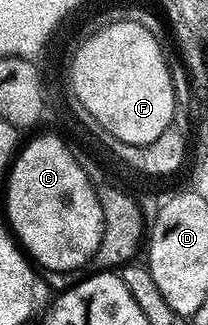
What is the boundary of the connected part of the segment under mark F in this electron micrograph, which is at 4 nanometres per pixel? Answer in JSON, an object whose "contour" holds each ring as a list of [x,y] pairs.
{"contour":[[[133,21],[115,22],[100,29],[96,35],[90,35],[87,40],[89,44],[79,47],[69,64],[72,69],[73,90],[79,96],[79,102],[95,118],[95,122],[115,139],[135,146],[154,142],[159,134],[170,128],[174,123],[173,110],[179,106],[171,90],[169,69],[163,66],[161,44],[152,39],[155,38]]]}

